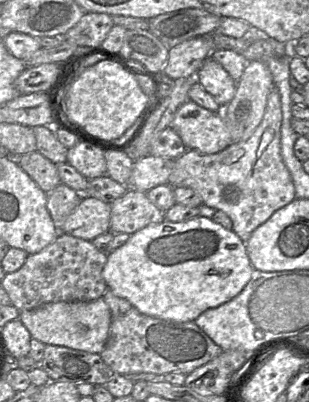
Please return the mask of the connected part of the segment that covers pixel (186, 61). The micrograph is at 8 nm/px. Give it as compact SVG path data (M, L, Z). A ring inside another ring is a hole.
M211 36L186 40L169 49L162 73L173 80L195 78L203 62L215 50Z

